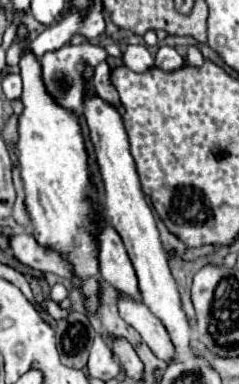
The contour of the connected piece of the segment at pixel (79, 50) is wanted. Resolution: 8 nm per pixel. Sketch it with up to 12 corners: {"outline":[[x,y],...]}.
{"outline":[[82,42],[42,56],[42,78],[68,112],[84,104],[84,66],[106,60]]}

